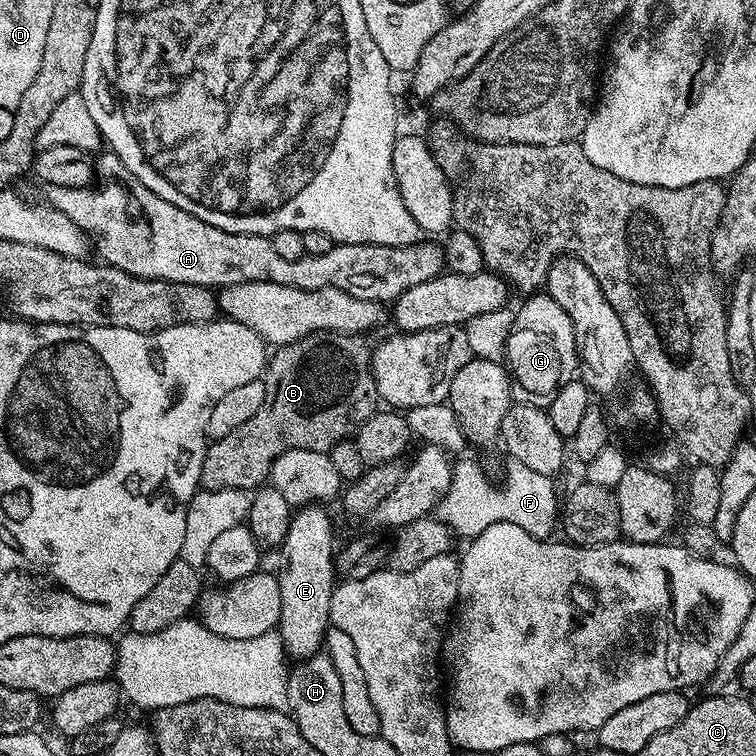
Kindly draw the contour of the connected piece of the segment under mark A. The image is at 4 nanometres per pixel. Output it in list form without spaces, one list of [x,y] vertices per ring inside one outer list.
[[[108,180],[101,188],[92,187],[52,188],[46,200],[49,205],[61,211],[66,218],[76,223],[81,231],[90,237],[94,252],[101,256],[99,259],[105,265],[112,265],[118,270],[132,276],[140,276],[144,280],[169,280],[183,284],[197,284],[211,290],[229,288],[234,284],[246,283],[250,280],[269,280],[272,283],[282,283],[284,286],[298,287],[306,291],[318,290],[322,287],[340,287],[354,298],[392,302],[392,292],[388,292],[388,288],[376,288],[376,284],[388,284],[384,276],[392,276],[392,272],[396,272],[396,284],[412,285],[412,252],[420,252],[420,256],[428,260],[424,268],[432,268],[432,264],[436,264],[437,245],[435,243],[428,248],[417,248],[415,244],[408,244],[408,252],[396,252],[396,268],[388,268],[388,264],[380,260],[380,252],[388,252],[388,246],[381,244],[336,244],[330,250],[326,250],[326,254],[317,256],[300,254],[297,255],[297,260],[292,260],[293,258],[288,256],[279,256],[267,236],[243,236],[237,232],[227,232],[224,236],[220,236],[222,230],[194,218],[194,214],[178,206],[167,204],[159,195],[152,196],[148,200],[148,220],[132,221],[132,196],[128,193],[126,185],[119,184],[116,180]]]

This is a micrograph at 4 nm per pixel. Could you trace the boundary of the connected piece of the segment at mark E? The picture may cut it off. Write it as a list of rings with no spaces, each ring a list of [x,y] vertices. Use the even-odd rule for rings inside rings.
[[[305,506],[293,515],[286,538],[278,545],[280,565],[274,568],[282,600],[278,635],[285,653],[296,662],[321,651],[324,633],[330,627],[330,598],[338,575],[333,568],[332,520],[322,508]]]

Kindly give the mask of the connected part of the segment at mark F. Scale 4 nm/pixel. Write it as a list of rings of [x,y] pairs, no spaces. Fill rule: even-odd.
[[[468,458],[463,459],[462,462],[466,465],[464,476],[460,474],[460,478],[454,478],[456,484],[451,484],[443,499],[438,501],[434,509],[435,517],[444,524],[450,520],[448,527],[453,533],[458,536],[460,534],[469,540],[482,533],[484,526],[490,524],[492,520],[512,518],[514,522],[522,524],[527,533],[540,540],[549,539],[553,535],[552,527],[555,529],[558,524],[558,496],[556,500],[556,494],[552,490],[551,484],[553,481],[549,477],[514,462],[510,464],[511,467],[508,470],[506,490],[505,486],[503,488],[495,485],[494,496],[492,496],[492,490],[488,488],[492,480],[484,482],[489,475],[480,476],[485,469],[474,472],[472,468],[468,470]],[[462,486],[472,486],[472,488],[462,488]]]

